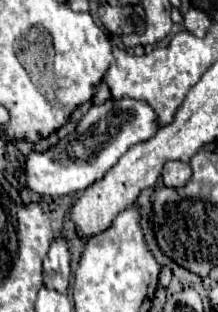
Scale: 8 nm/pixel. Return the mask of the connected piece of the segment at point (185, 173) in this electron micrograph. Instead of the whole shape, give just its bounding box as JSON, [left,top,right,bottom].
[162,162,192,188]

